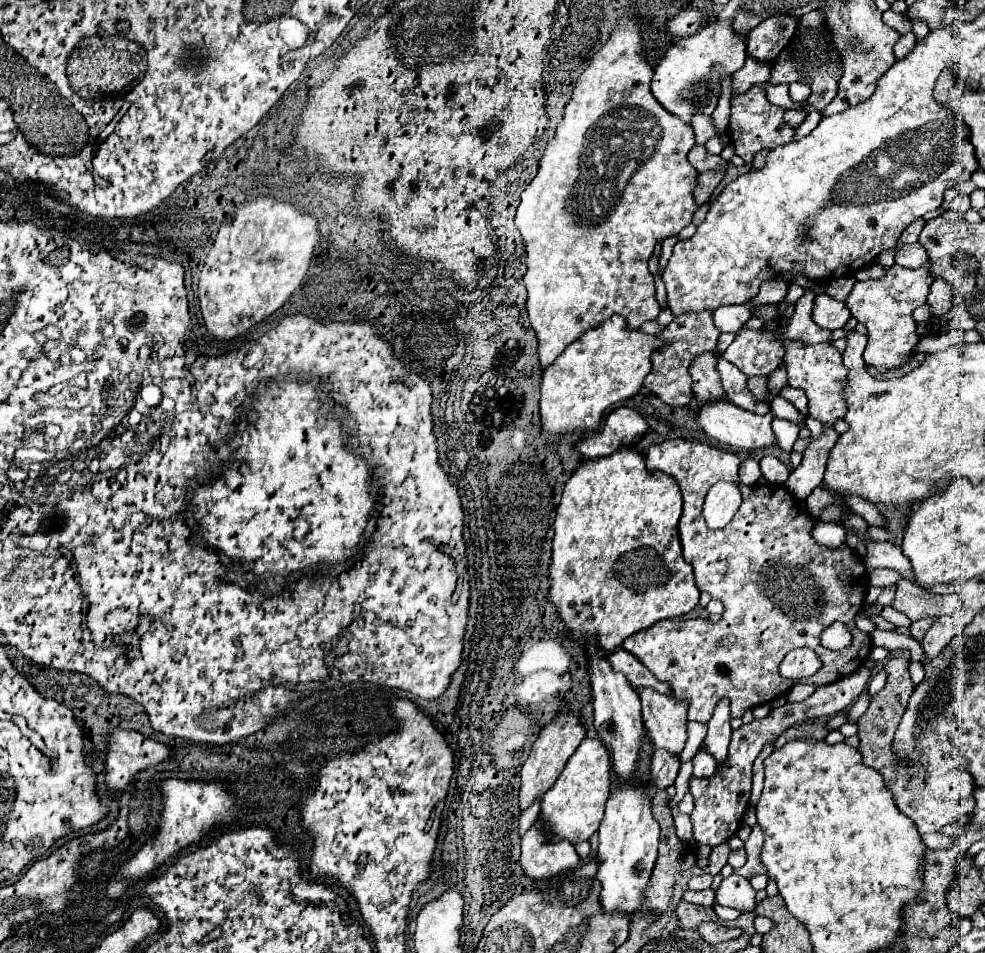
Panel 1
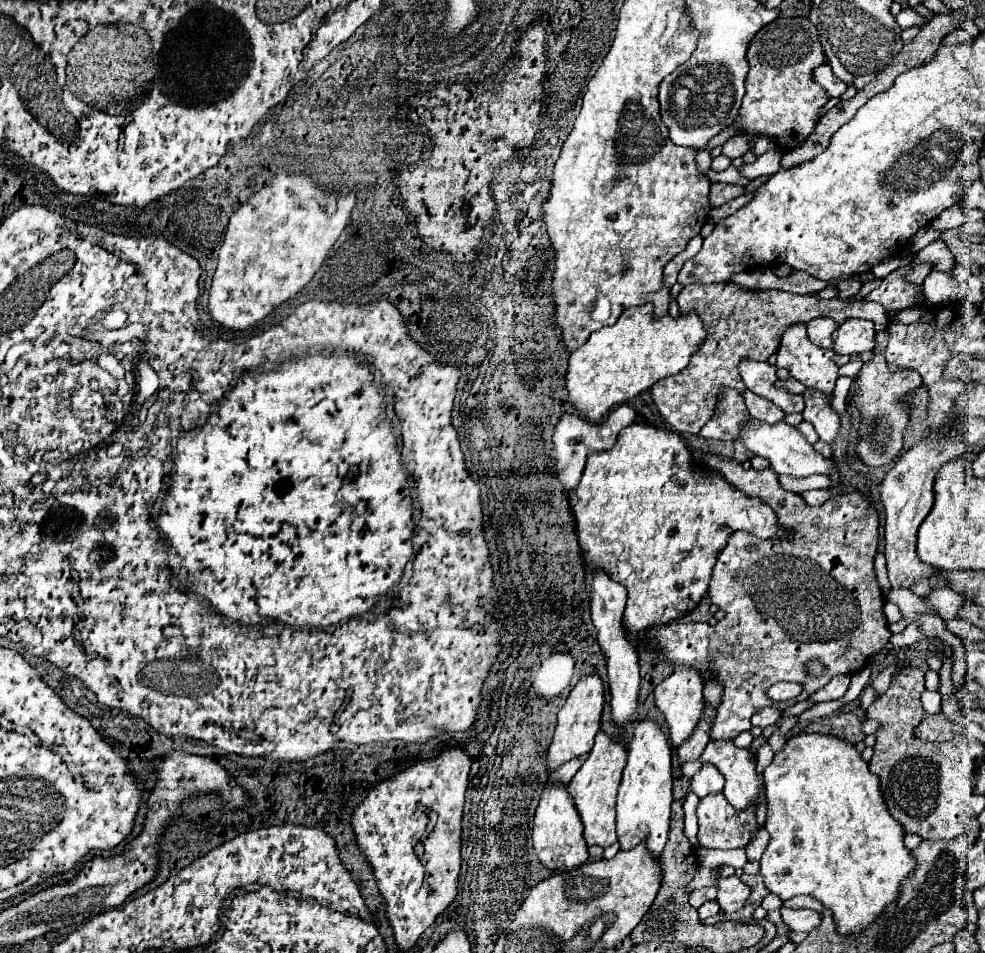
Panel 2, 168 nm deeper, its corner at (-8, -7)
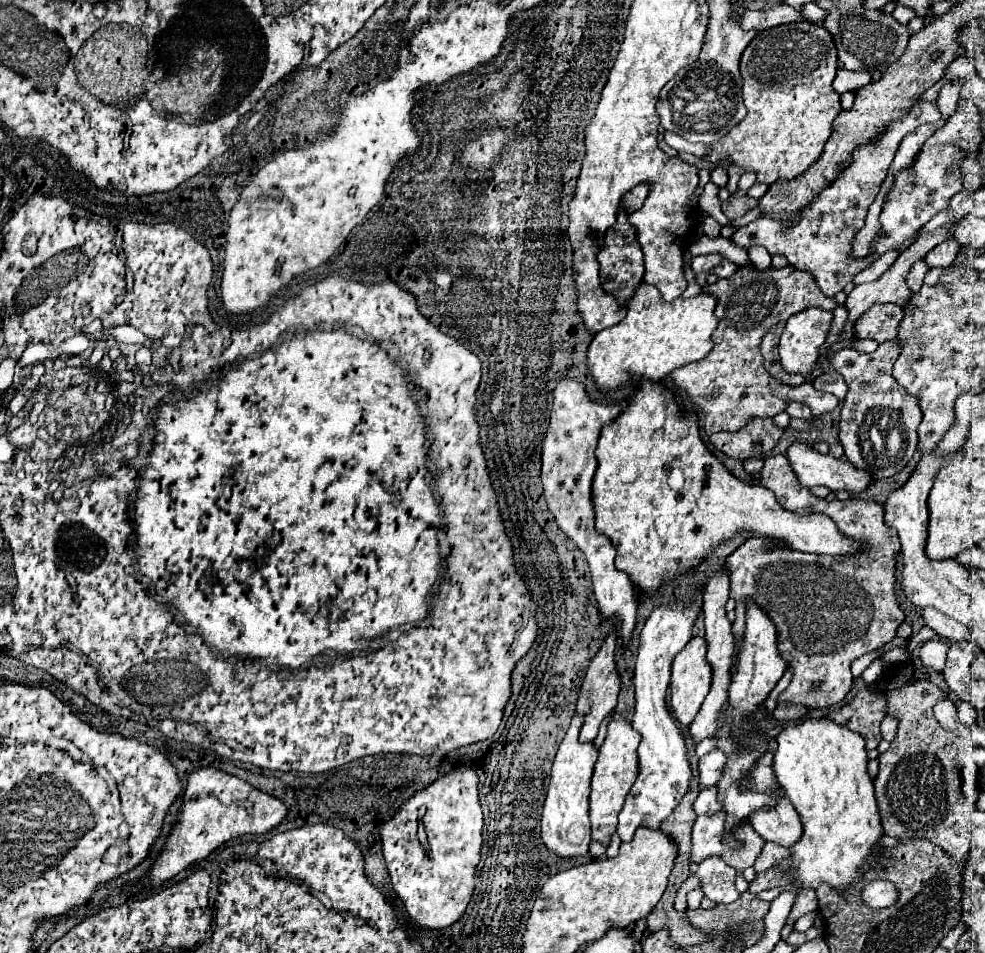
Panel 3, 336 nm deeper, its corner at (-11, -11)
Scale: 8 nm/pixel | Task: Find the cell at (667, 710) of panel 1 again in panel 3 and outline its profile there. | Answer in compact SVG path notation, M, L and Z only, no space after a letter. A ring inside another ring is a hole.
M693 637L683 651L677 653L671 669L671 707L677 721L687 727L711 685L711 667L705 661L707 645L701 637Z

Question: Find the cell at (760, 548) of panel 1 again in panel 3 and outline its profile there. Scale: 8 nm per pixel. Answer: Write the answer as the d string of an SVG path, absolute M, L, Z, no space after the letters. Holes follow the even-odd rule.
M783 455L767 457L765 467L761 471L759 483L767 489L771 489L779 501L781 507L793 513L825 513L831 517L837 525L837 529L851 537L853 541L859 541L863 547L867 547L861 553L855 555L811 555L811 553L797 553L789 547L767 547L765 537L751 537L741 547L737 547L727 559L725 559L725 573L731 581L731 593L729 597L735 599L737 607L737 619L733 621L733 637L735 637L735 651L743 645L743 627L745 627L745 615L747 615L747 603L755 603L761 607L767 617L777 627L777 649L785 663L793 671L793 679L789 687L777 697L779 703L801 703L807 709L823 709L839 703L851 689L853 677L851 677L851 663L866 653L875 651L891 641L897 635L897 627L905 621L903 611L897 605L897 597L893 593L895 585L895 555L899 553L899 537L895 529L891 529L883 521L883 505L877 501L865 501L865 499L847 499L847 501L825 501L819 497L813 497L807 487L799 485L795 479L787 459ZM813 681L821 681L821 689L811 691Z

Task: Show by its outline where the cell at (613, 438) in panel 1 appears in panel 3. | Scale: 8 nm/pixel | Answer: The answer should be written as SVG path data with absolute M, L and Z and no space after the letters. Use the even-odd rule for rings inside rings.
M561 377L553 389L553 409L549 415L549 431L543 439L543 467L541 467L541 481L545 489L545 499L551 513L557 519L559 529L585 553L591 577L593 577L593 591L599 605L599 613L605 619L615 619L617 629L621 633L623 643L631 641L635 629L635 613L637 613L637 599L635 589L625 573L615 569L615 547L607 537L601 537L595 531L595 517L591 507L591 479L597 467L597 459L593 455L597 447L599 433L609 421L615 421L621 413L621 405L611 403L593 403L589 401L585 387L569 377Z

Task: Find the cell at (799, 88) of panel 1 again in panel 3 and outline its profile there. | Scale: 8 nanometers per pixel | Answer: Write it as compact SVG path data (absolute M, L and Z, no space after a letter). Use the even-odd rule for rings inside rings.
M799 21L799 23L787 23L787 25L765 29L747 45L741 57L743 103L747 107L747 117L735 129L731 129L731 133L727 133L723 141L715 141L715 145L689 143L671 131L663 133L665 143L677 151L691 153L707 163L731 159L745 171L755 171L757 181L767 185L775 183L781 177L793 179L795 175L801 175L811 165L811 161L819 157L825 141L831 135L831 123L841 111L839 95L831 89L835 71L837 71L837 51L831 35L821 25Z

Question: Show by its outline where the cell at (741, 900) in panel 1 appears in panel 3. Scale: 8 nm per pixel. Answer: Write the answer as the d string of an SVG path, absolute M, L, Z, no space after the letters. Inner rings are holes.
M719 857L705 859L699 863L697 875L703 883L705 897L715 903L733 903L739 899L739 891L735 889L735 875L737 871L725 865Z

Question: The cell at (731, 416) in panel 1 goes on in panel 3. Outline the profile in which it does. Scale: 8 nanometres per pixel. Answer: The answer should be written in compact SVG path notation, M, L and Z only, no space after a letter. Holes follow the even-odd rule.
M793 441L793 443L787 447L787 451L785 451L785 457L789 459L789 465L791 465L795 477L797 477L799 483L805 485L805 487L825 485L825 487L829 487L831 491L841 491L841 489L845 489L845 491L849 491L849 493L851 493L851 491L859 493L859 491L863 491L863 489L871 483L871 475L867 475L865 471L853 467L847 459L839 459L844 455L843 447L839 441L830 445L828 454L829 455L823 455L823 453L815 451L815 449L813 449L809 443L805 443L805 441Z

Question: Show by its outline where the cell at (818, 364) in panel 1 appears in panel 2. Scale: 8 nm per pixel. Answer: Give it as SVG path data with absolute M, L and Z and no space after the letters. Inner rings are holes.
M794 323L790 325L780 341L780 349L778 349L778 363L776 367L784 367L788 369L788 373L798 379L800 383L804 383L808 389L820 389L824 393L832 393L834 391L834 383L838 379L838 367L832 361L834 351L832 349L822 349L818 345L814 345L808 335L806 335L806 323Z

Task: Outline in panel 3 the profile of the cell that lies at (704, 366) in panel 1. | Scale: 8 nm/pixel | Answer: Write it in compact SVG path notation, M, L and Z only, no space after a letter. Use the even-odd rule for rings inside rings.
M751 419L743 429L735 433L719 431L709 437L709 441L723 453L735 459L749 459L753 455L761 455L773 449L783 429L775 427L771 419Z

